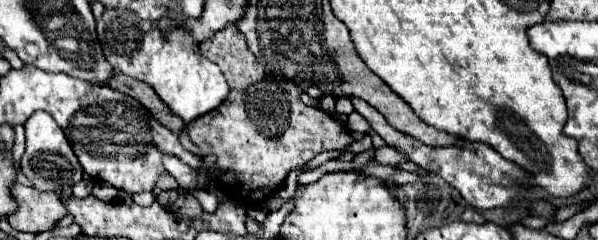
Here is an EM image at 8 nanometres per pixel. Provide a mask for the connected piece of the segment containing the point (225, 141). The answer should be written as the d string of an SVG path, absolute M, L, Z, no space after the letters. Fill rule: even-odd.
M226 25L224 29L216 31L212 37L200 43L200 49L212 63L216 63L222 69L228 81L228 87L230 87L230 95L226 97L226 101L220 107L216 107L208 115L194 119L186 127L186 131L192 143L200 147L202 157L204 153L214 153L218 157L216 163L222 171L218 177L218 185L224 195L228 195L234 201L240 201L240 205L252 205L252 201L262 201L260 195L270 195L278 191L288 171L292 171L298 165L308 163L314 155L328 151L328 149L344 149L346 145L354 141L350 131L340 127L332 115L324 113L318 107L304 105L300 99L298 85L294 85L292 81L286 81L284 77L266 75L262 65L254 57L254 53L248 49L246 37L240 33L236 25Z

